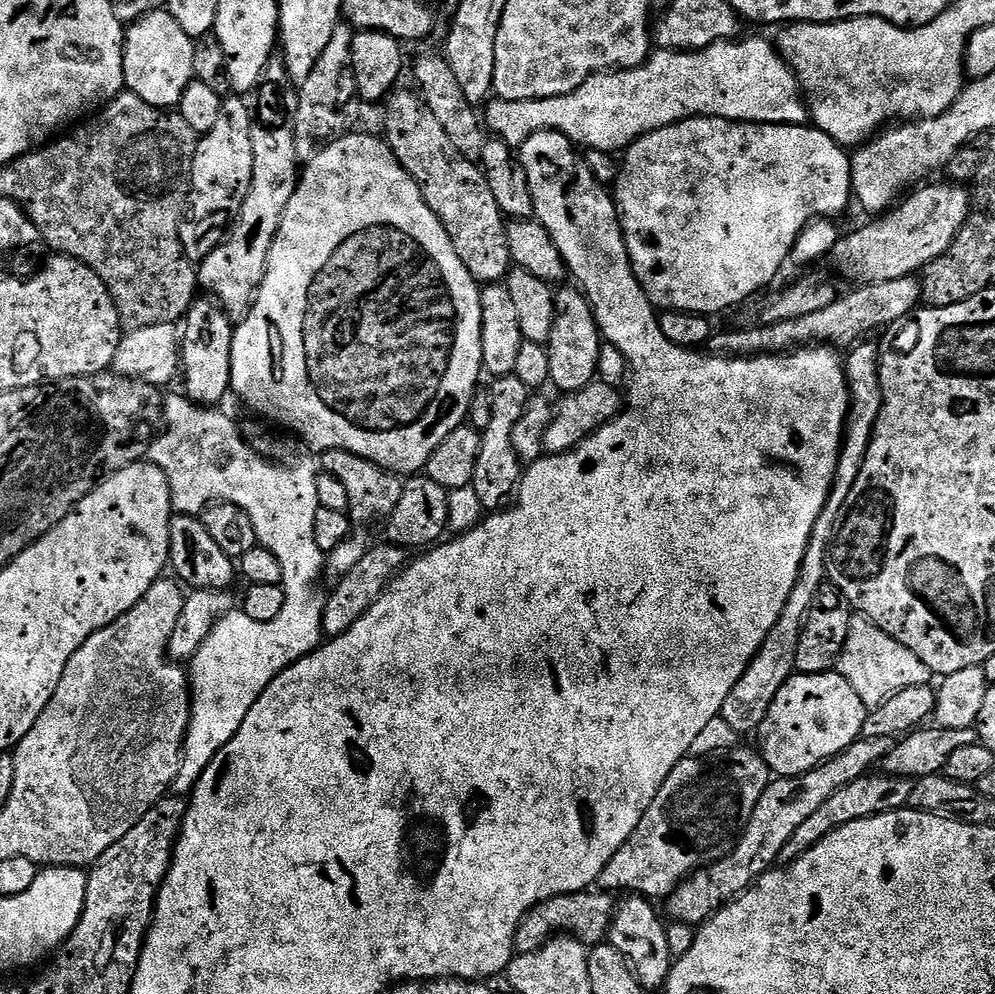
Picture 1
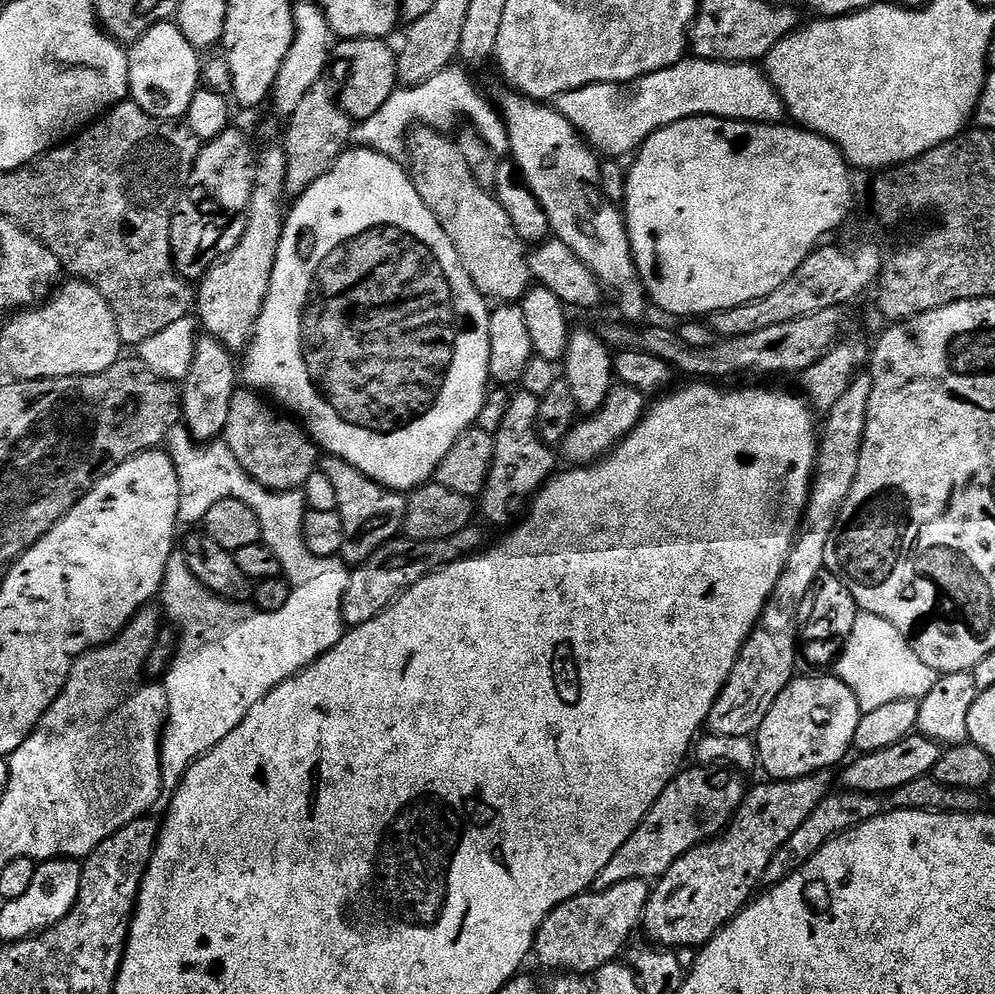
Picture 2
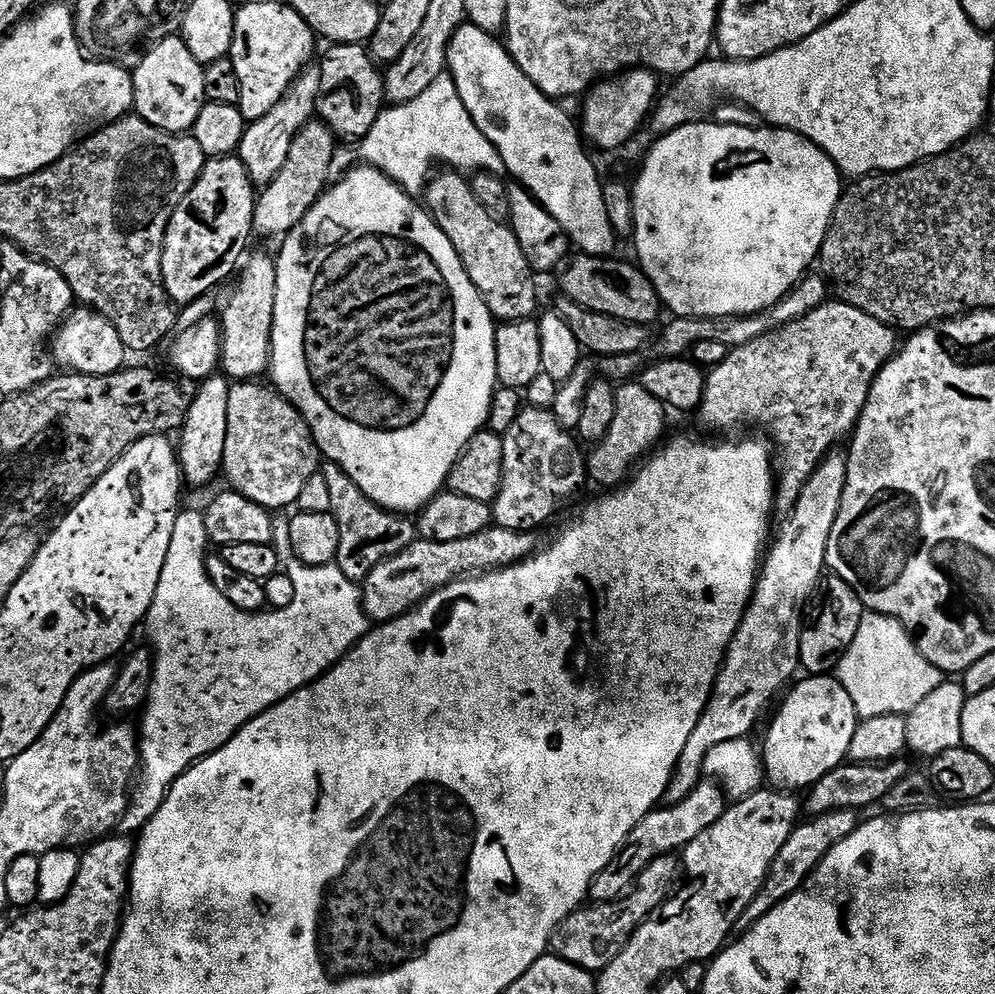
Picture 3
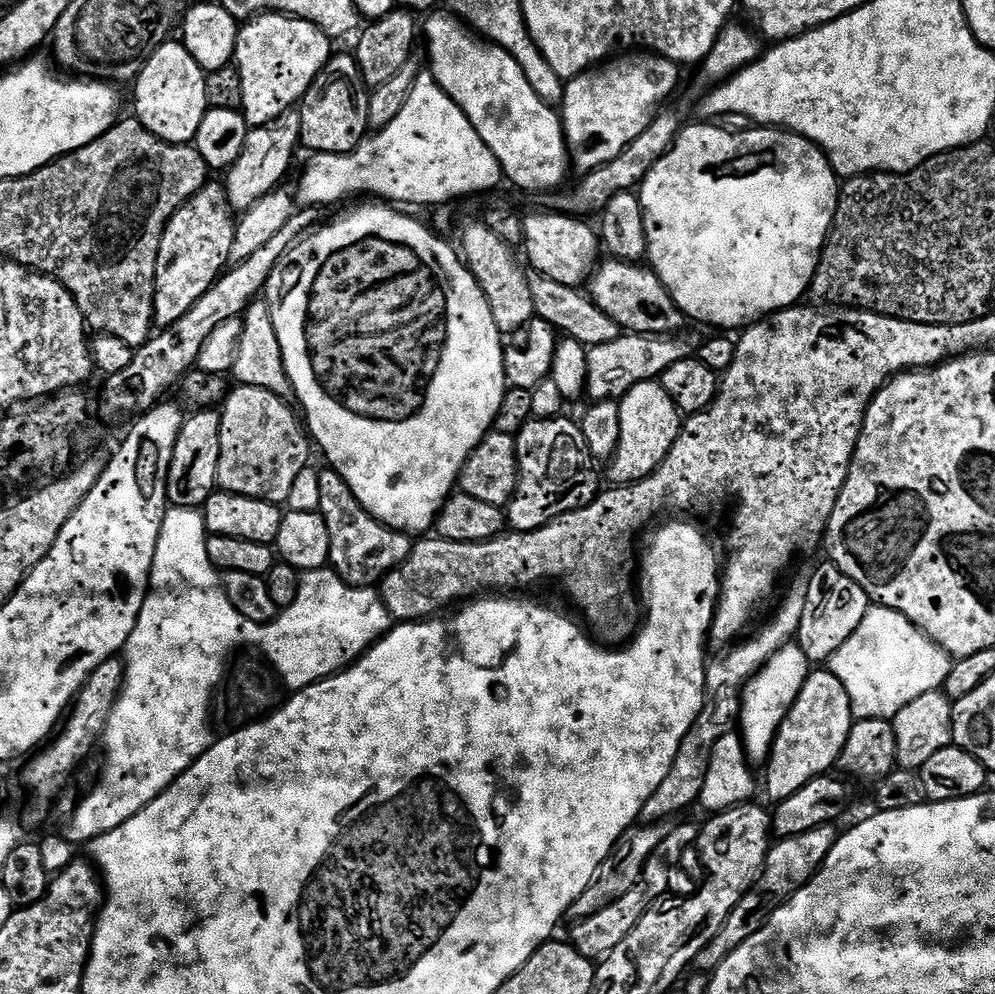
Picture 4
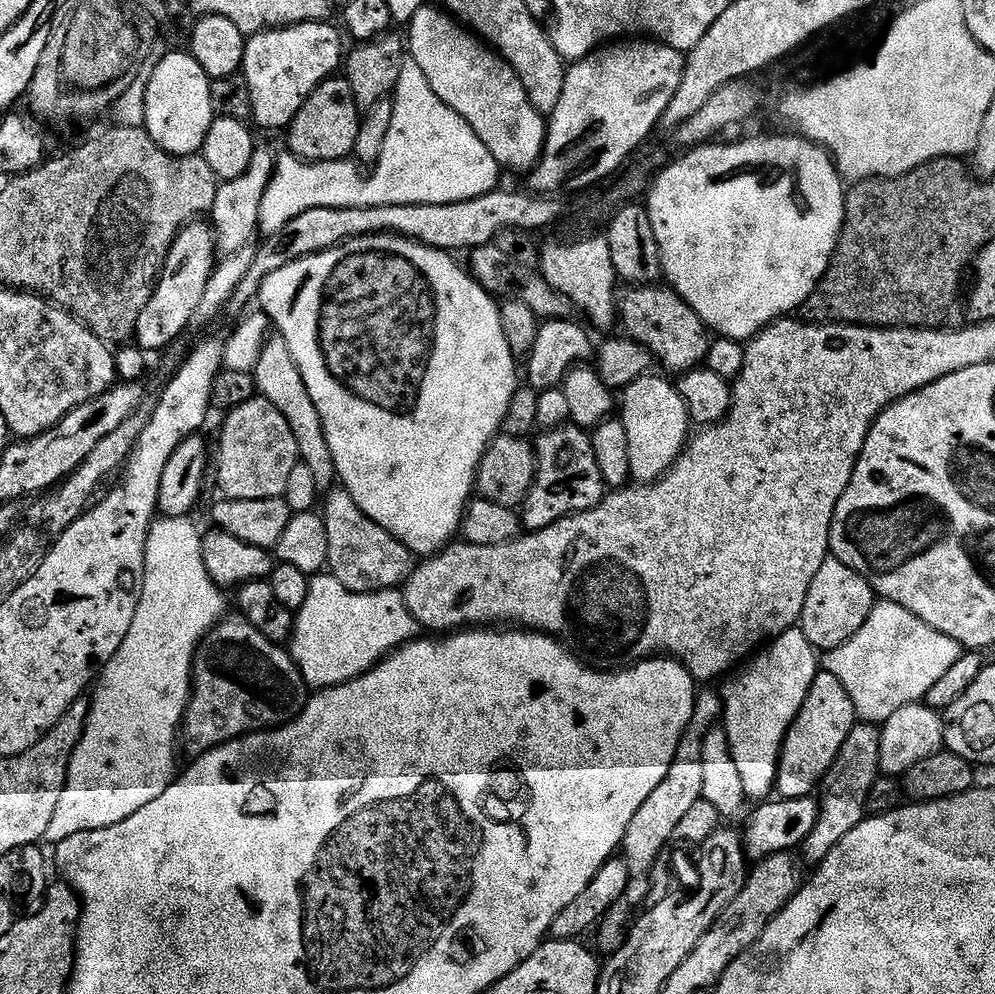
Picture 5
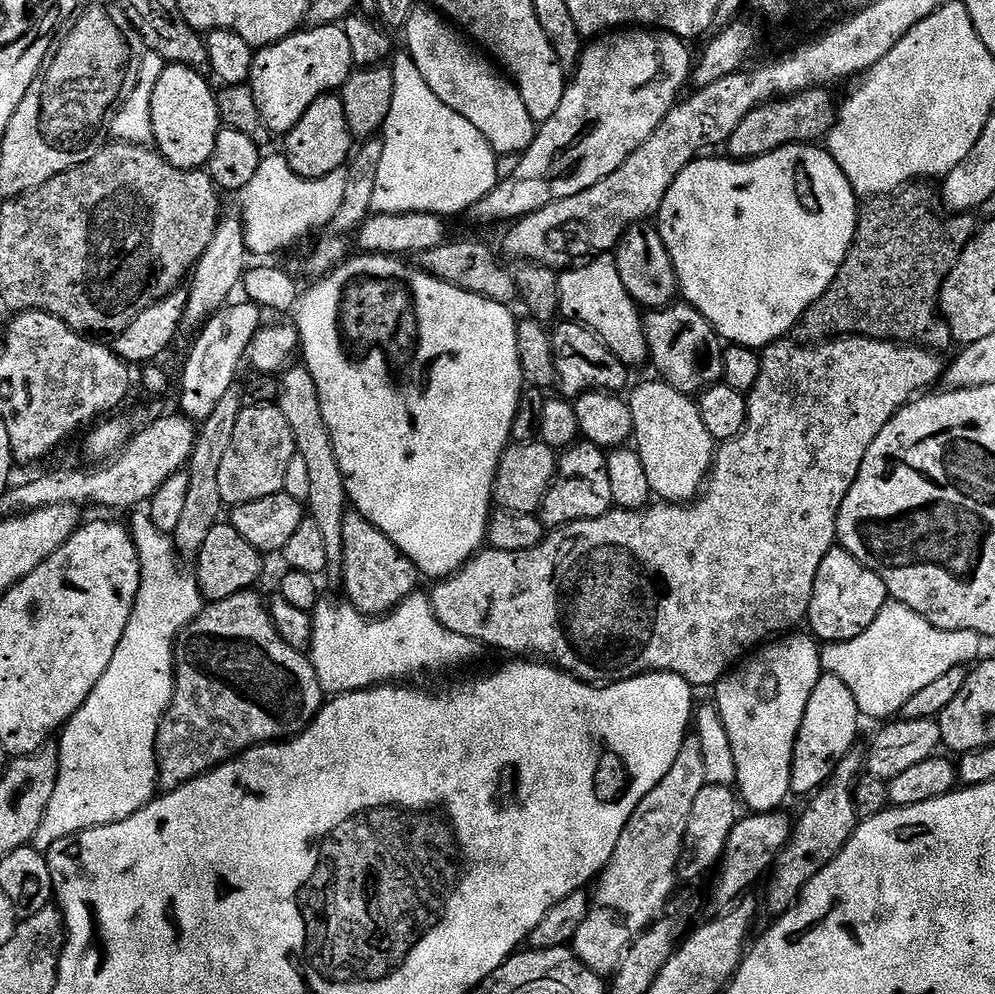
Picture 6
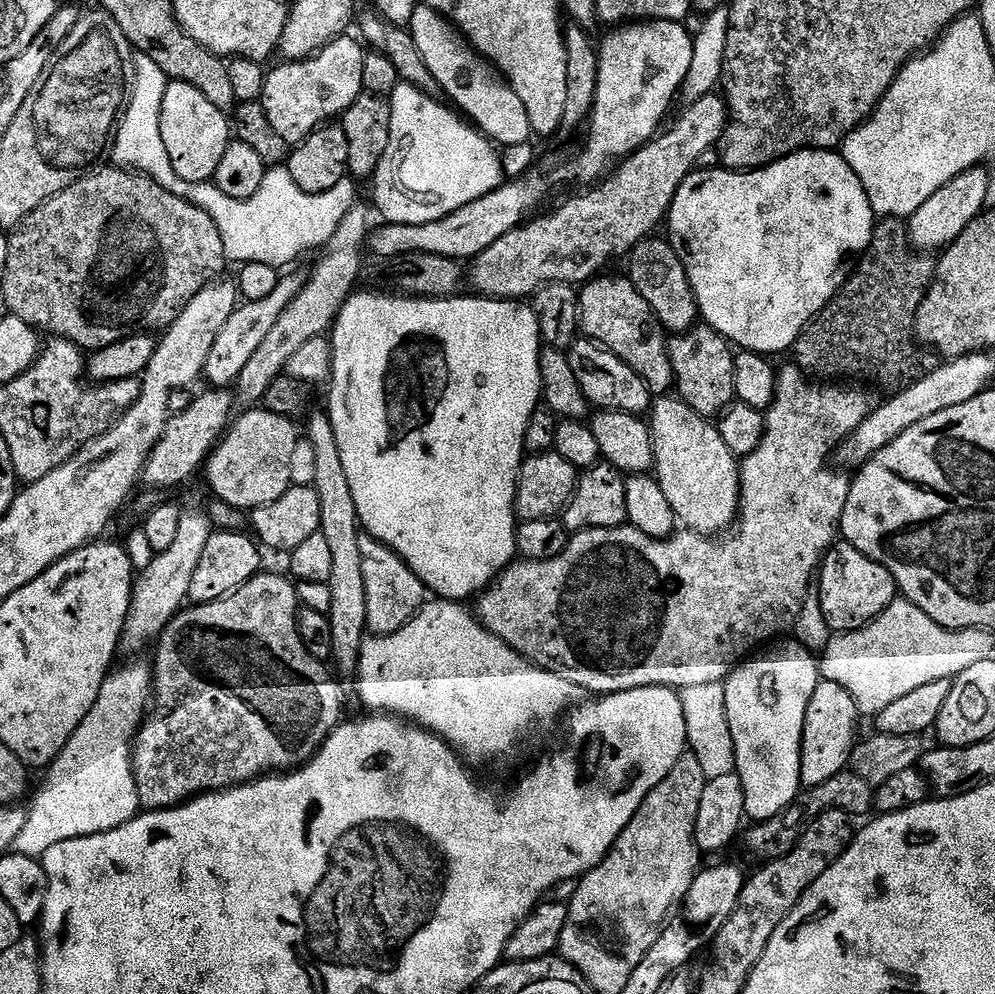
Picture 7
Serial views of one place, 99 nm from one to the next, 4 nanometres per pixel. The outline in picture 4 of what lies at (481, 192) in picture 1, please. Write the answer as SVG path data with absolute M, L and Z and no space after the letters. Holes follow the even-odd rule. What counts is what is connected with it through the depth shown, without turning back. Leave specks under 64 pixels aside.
M483 222L468 224L460 236L459 251L462 259L474 274L486 302L490 306L490 314L494 314L494 326L498 326L501 334L527 329L536 316L534 298L530 295L530 286L525 269L520 269L516 261L517 254L502 237L497 236Z

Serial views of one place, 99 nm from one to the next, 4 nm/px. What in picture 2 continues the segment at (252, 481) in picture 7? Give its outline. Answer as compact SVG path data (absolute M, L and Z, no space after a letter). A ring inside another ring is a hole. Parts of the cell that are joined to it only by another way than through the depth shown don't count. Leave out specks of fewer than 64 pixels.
M238 390L230 402L230 418L226 418L222 440L230 446L230 454L234 454L238 466L263 488L269 492L295 492L303 489L310 474L317 471L318 449L295 419L279 414L284 415L263 395L252 390Z

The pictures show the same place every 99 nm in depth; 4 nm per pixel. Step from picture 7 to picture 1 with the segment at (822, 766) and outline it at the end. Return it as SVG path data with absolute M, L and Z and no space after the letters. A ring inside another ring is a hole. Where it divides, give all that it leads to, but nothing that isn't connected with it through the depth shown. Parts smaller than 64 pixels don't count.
M833 670L809 676L793 674L784 683L782 690L778 690L774 702L770 702L766 718L760 723L758 751L777 777L801 776L826 763L827 760L833 760L835 756L845 752L853 742L861 739L865 715L866 709L862 698L854 694L854 686L850 686L850 682L846 682L846 678L839 672Z

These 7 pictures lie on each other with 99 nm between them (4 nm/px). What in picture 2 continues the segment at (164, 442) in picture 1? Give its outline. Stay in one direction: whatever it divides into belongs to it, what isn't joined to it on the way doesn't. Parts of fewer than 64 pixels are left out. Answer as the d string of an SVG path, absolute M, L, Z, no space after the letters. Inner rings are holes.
M183 426L177 427L175 431L169 435L166 441L166 451L168 455L171 456L172 465L178 474L178 486L180 487L180 499L182 501L183 511L185 513L197 512L197 514L200 514L210 506L214 506L223 500L246 502L246 506L250 506L250 510L254 510L254 514L258 518L263 543L267 544L270 550L274 550L274 554L280 563L280 570L283 579L288 581L288 586L292 589L290 602L286 602L286 606L282 606L282 610L278 610L277 612L260 612L254 606L249 606L248 604L231 604L228 600L222 600L220 597L213 596L211 592L206 591L198 582L196 575L194 575L190 570L187 559L174 558L166 566L164 584L161 586L158 593L158 604L162 609L163 615L166 617L167 623L169 620L169 622L180 631L180 644L178 640L178 647L175 649L174 655L168 665L167 672L165 672L162 677L164 693L168 699L168 723L165 724L160 738L160 769L164 772L164 779L162 781L163 787L165 789L169 788L169 790L175 790L180 787L180 783L183 782L185 774L190 771L193 764L195 764L200 757L207 756L213 748L217 748L223 740L225 740L225 738L228 737L228 735L248 717L250 710L255 704L262 702L282 682L286 682L292 676L299 676L304 669L312 667L313 662L327 654L327 652L346 635L346 625L342 618L342 598L346 594L350 568L349 565L345 564L344 561L339 558L319 560L317 556L310 554L310 550L304 541L304 514L306 511L306 505L304 503L303 491L269 492L268 489L263 488L257 480L250 478L250 474L246 474L242 470L242 466L238 466L234 454L230 454L230 446L228 444L223 442L212 442L205 447L203 443L193 440L191 434L188 433L187 428Z

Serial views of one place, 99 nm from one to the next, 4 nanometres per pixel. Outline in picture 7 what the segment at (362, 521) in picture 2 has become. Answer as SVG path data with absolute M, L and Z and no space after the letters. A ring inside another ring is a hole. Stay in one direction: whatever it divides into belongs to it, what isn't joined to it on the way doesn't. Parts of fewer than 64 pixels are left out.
M361 534L358 538L358 551L362 554L362 582L366 586L367 631L373 636L394 634L394 630L402 630L402 626L406 626L406 622L426 602L422 578L418 578L418 574L406 566L397 552L373 536Z

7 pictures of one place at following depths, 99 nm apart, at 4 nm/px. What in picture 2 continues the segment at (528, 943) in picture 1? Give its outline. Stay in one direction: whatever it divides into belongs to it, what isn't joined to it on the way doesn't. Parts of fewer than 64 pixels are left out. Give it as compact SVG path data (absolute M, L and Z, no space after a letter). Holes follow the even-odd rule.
M631 880L618 882L618 886L610 886L603 890L589 890L582 896L562 902L546 917L542 926L536 931L534 960L545 964L548 968L560 968L556 970L563 970L568 974L595 974L602 966L617 959L621 955L619 952L627 946L628 939L635 934L636 928L638 932L651 896L652 888L649 881Z

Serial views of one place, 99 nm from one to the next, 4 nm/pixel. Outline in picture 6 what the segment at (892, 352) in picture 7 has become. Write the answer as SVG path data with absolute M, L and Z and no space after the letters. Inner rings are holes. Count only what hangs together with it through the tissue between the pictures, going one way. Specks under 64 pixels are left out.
M913 182L896 192L887 192L885 196L873 196L863 201L862 207L859 209L856 217L856 233L854 234L854 242L852 248L846 254L846 258L842 262L842 266L838 270L838 274L834 278L834 282L830 282L830 286L826 290L826 294L822 294L822 298L818 298L818 302L814 302L804 311L804 319L802 321L802 329L809 336L812 342L827 342L833 338L847 338L849 336L869 336L872 340L890 340L893 344L911 344L917 342L919 347L929 349L937 354L944 354L948 347L953 347L952 328L944 321L940 314L940 291L944 285L944 280L950 274L950 270L958 262L958 258L966 250L966 246L972 241L973 236L978 231L978 223L976 224L976 216L972 214L956 214L949 218L943 211L936 212L936 204L938 208L938 196L928 189L929 185L924 182Z

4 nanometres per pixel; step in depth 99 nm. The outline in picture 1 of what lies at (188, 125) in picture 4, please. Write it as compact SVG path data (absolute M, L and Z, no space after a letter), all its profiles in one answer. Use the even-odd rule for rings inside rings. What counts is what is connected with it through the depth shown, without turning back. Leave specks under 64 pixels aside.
M161 10L151 12L149 16L143 16L135 21L127 29L124 42L124 86L129 92L133 92L142 102L146 102L155 108L172 110L177 107L186 90L186 86L192 83L194 77L194 50L196 44L192 37L174 22L174 18Z

